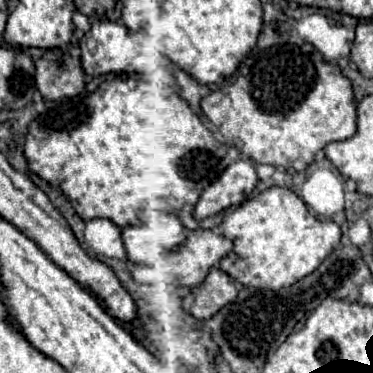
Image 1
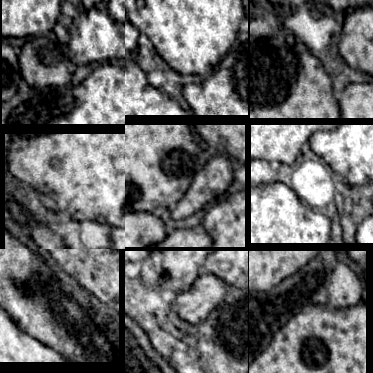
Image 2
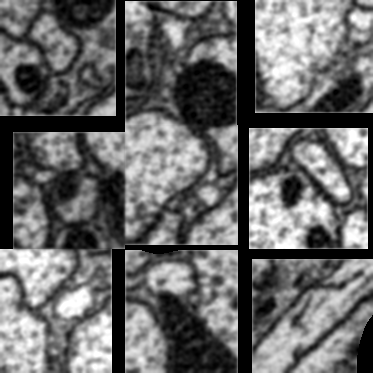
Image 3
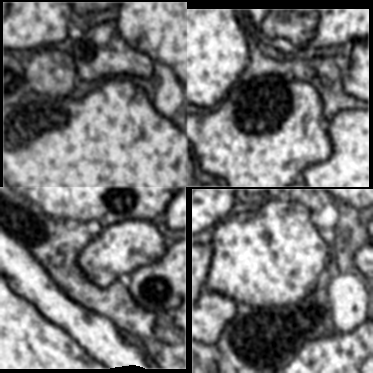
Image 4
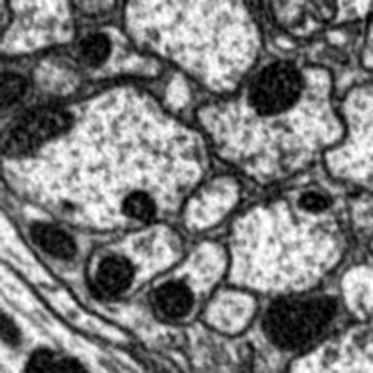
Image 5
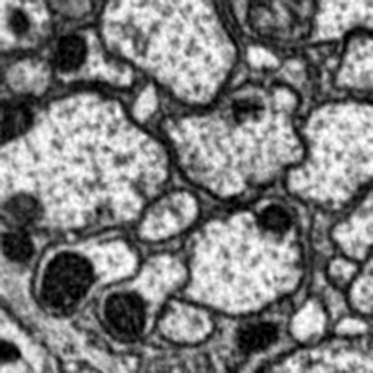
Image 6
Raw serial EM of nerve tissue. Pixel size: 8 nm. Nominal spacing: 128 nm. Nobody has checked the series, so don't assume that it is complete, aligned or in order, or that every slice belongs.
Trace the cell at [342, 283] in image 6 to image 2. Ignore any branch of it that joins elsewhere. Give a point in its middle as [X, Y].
[371, 236]

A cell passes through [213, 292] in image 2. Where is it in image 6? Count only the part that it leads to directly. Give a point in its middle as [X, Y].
[183, 323]

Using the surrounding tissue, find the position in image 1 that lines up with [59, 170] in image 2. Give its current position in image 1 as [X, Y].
[65, 172]

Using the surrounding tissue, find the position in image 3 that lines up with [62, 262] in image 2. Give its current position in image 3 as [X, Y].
[275, 312]

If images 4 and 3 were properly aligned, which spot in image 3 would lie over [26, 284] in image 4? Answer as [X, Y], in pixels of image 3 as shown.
[282, 361]

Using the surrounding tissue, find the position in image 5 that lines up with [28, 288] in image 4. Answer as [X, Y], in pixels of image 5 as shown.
[57, 295]

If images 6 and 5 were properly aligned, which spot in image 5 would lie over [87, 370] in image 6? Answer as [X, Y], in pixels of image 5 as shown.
[133, 368]

